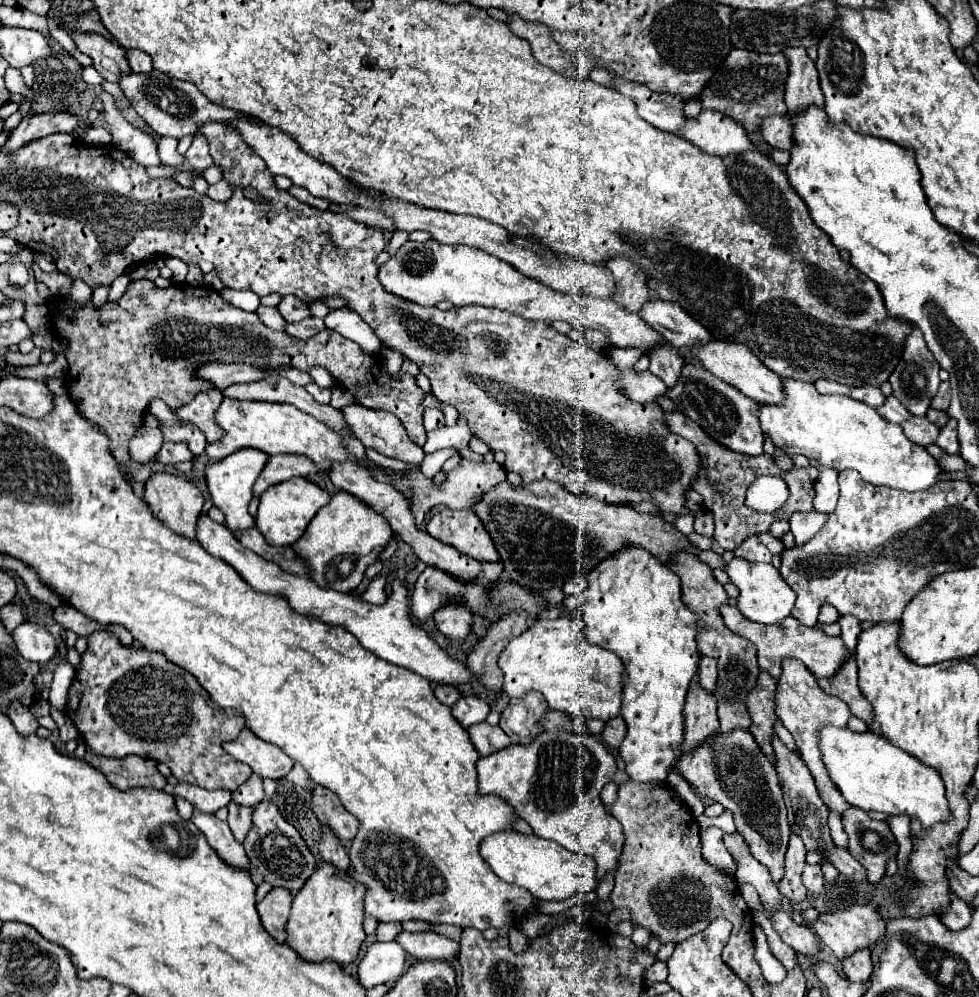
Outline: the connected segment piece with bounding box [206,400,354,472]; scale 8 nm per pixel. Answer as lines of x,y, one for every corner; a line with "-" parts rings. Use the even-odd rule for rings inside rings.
222,400
218,408
218,424
224,428
222,440
206,446
206,456
212,460
222,460
238,448
256,448
266,454
304,454
316,462
320,472
328,472
334,460
354,460
344,452
338,436
330,432
322,422
314,420
314,416
300,412
292,404
282,402
240,402
240,400

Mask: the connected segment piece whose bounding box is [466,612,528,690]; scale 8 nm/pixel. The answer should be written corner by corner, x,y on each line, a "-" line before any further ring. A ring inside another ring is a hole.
512,612
510,616
504,616
496,624
492,624
488,634
480,638
480,642
470,652
466,664
474,672
478,672
478,676
482,676
482,682
488,688
502,688
502,670
498,668
498,656
506,648
506,644
526,628
526,612

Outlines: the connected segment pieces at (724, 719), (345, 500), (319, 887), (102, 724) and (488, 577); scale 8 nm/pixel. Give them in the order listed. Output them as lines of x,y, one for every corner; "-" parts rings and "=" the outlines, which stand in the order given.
678,554
672,558
672,570
680,576
682,580
682,600
688,604
692,612
696,612
696,618
702,626
702,632
698,634
700,642
700,652
704,656
712,656
718,660
718,684
714,690
714,696
718,700
718,718
720,718
720,730
724,734
730,734
734,730
748,730
752,726
750,714
746,708
746,698
750,690
756,686
760,668
756,662
756,648
750,640
736,636
724,626
724,620
720,616
720,606
728,604
728,594
724,586
716,580
712,568
698,560
696,556
688,554
=
338,490
332,494
330,502
318,510
302,538
294,542
292,548
312,566
312,580
320,588
352,592
362,582
366,568
376,562
388,546
392,534
394,532
384,516
374,512
370,506
360,504
356,496
=
320,862
314,874
294,896
290,918
286,924
290,936
288,946
292,946
304,960
312,962
322,960
334,960
338,964
354,962
360,952
360,944
366,936
362,928
364,896
366,886
352,880
352,876
344,876
344,872
334,868
334,864
=
104,630
88,636
88,650
82,654
82,666
68,692
66,714
72,718
80,736
94,754
108,758
124,758
128,754
146,756
164,762
178,782
188,782
206,790
236,790
252,774
246,764
234,760
222,746
224,742
236,740
246,726
242,712
218,708
192,674
170,664
162,654
144,648
124,648
114,640
114,634
=
481,562
484,580
488,584
496,583
501,576
503,566
501,563

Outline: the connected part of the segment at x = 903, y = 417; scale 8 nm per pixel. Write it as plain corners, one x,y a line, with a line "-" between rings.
888,396
886,404
878,412
880,412
882,418
886,418
890,422
896,422
896,424
904,424
906,420
910,420
914,416
896,396

